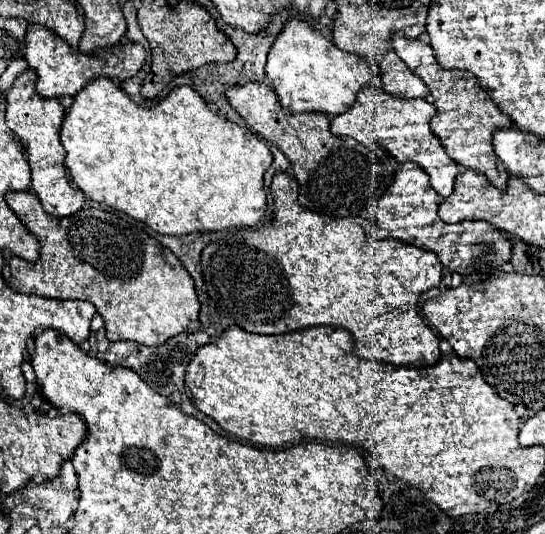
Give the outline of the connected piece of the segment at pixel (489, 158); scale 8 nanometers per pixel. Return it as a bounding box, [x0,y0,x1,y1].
[392,31,512,191]

